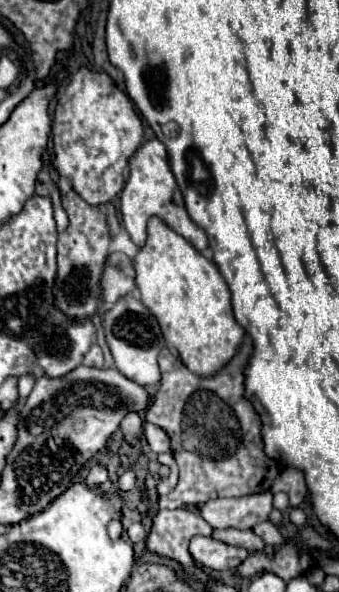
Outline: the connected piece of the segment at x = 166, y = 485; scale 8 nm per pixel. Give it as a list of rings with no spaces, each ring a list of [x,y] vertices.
[[[173,461],[173,471],[171,471],[169,477],[165,477],[165,479],[159,481],[157,493],[167,493],[167,491],[171,491],[175,485],[177,485],[177,467],[175,467],[175,461]]]

